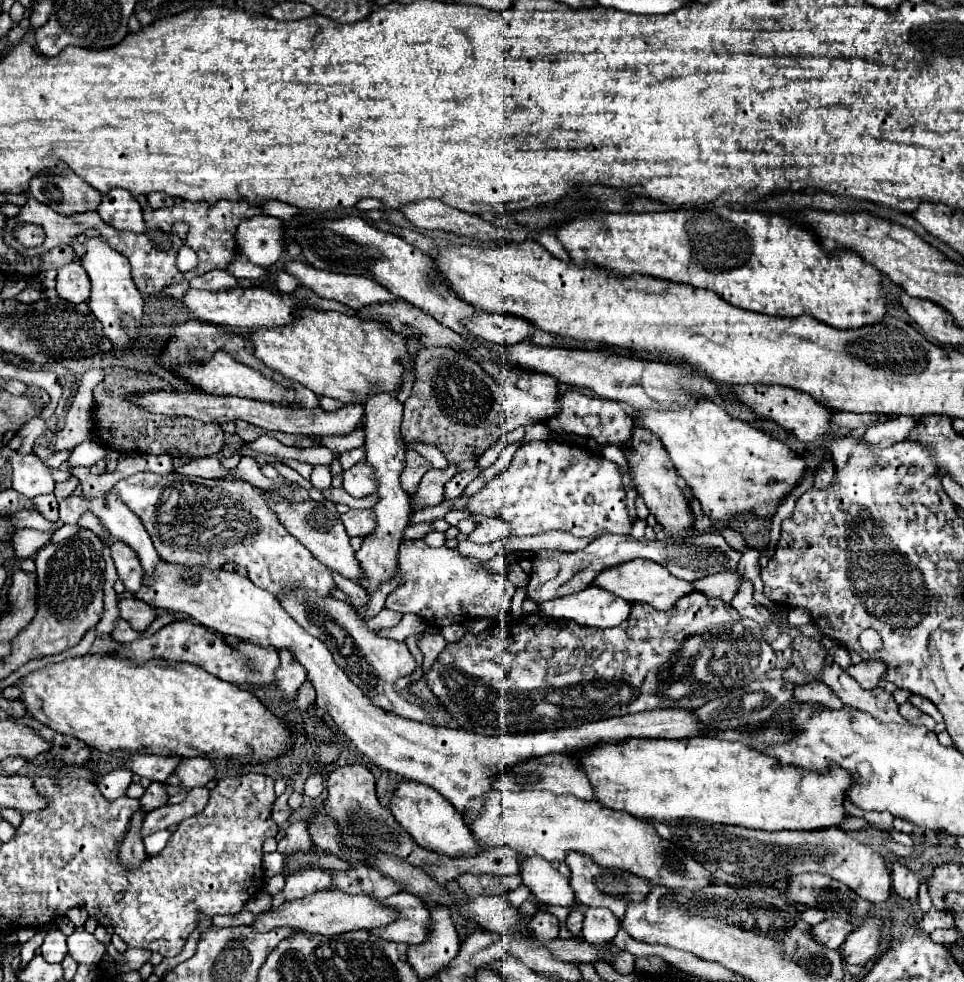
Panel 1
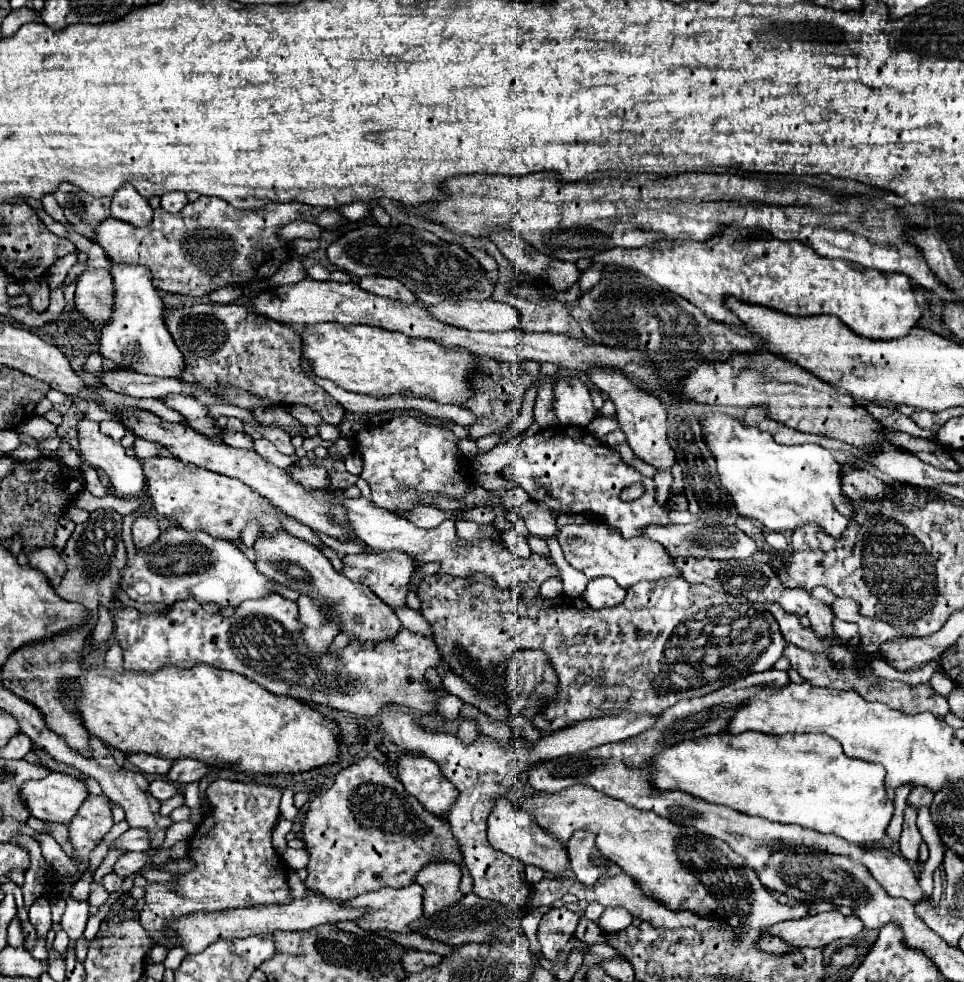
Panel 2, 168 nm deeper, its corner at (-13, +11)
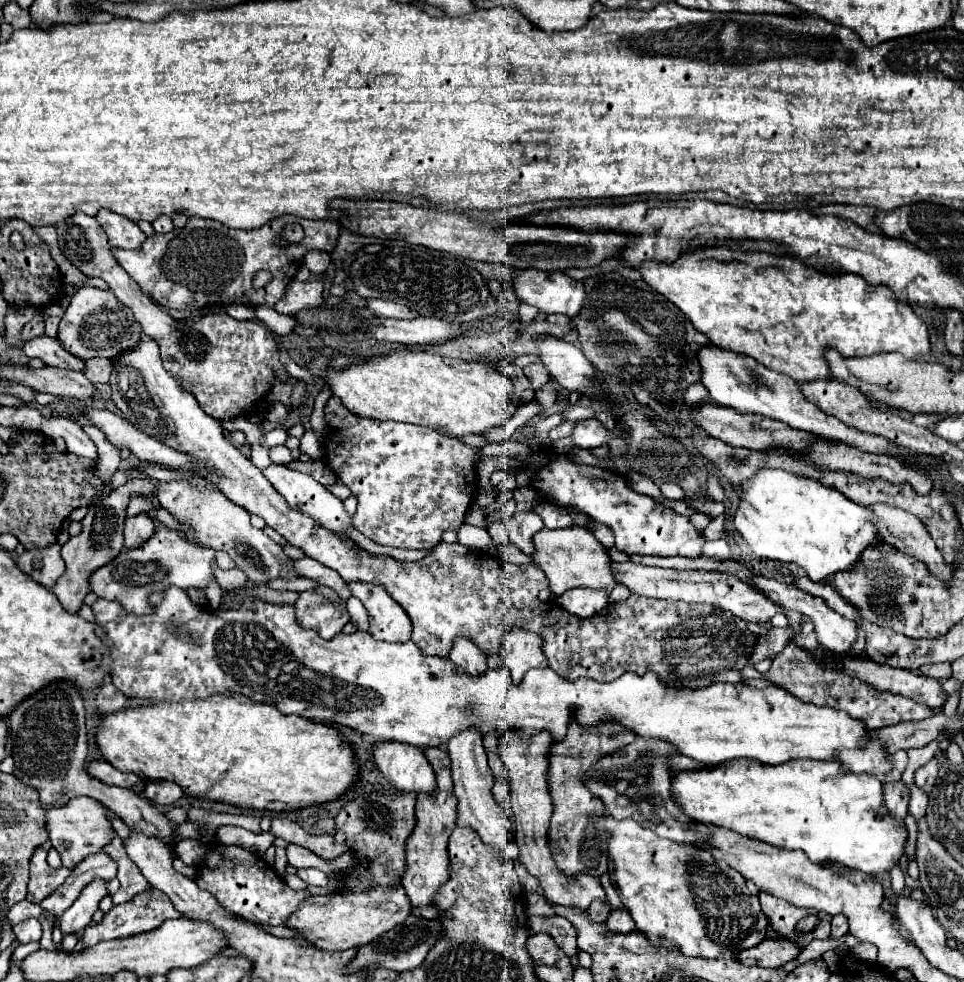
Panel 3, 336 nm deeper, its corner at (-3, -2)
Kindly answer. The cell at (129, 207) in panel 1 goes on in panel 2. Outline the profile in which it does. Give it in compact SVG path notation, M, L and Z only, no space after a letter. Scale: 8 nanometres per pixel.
M125 184L111 198L111 216L115 220L143 228L145 224L149 224L153 216L153 208L131 184Z

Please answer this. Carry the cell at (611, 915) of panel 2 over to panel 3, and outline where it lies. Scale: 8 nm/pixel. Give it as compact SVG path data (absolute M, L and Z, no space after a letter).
M627 911L609 913L605 925L611 933L629 933L629 931L635 929L635 921L631 921L631 915Z

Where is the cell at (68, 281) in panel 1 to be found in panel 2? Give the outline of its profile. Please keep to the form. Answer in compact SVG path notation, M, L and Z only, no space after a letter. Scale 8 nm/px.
M89 268L79 276L75 292L77 312L101 332L113 314L113 276L105 268Z

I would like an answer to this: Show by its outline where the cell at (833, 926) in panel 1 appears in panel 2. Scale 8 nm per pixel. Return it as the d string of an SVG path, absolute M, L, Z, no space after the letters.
M823 912L799 920L785 920L773 924L767 934L777 936L793 948L821 948L837 938L853 938L863 930L857 916L845 918L841 912Z

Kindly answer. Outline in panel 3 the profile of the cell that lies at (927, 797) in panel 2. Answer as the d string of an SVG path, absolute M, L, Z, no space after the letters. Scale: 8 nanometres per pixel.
M931 759L921 769L917 769L917 773L915 773L915 785L919 789L931 793L933 783L935 783L935 777L937 777L937 765L935 765L935 759Z

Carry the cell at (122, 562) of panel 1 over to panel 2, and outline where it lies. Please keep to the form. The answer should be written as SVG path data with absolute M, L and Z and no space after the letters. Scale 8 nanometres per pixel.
M139 516L133 522L133 542L137 548L145 548L159 538L159 520L155 516Z

